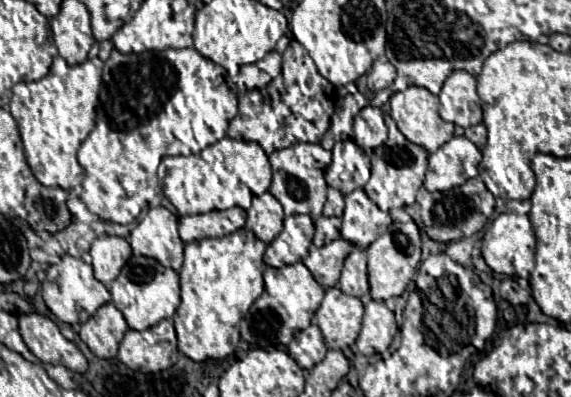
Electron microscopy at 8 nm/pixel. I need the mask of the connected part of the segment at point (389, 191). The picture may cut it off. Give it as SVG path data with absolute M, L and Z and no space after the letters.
M385 114L385 124L389 128L389 138L385 140L383 146L379 146L373 156L371 156L371 178L365 184L367 196L381 208L381 210L391 210L391 208L401 208L409 206L415 202L417 190L423 186L423 178L427 172L427 156L429 152L413 142L409 142L393 122L389 114Z

